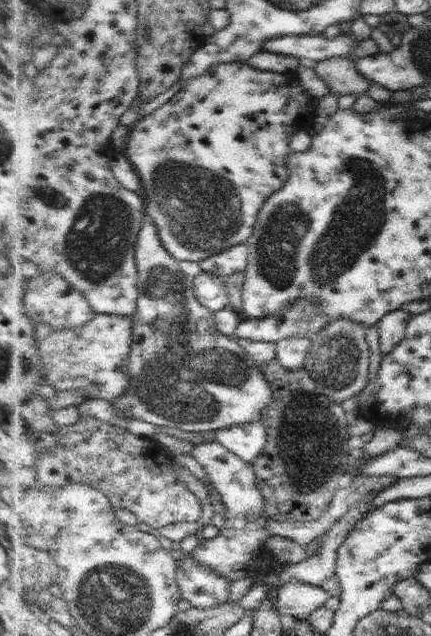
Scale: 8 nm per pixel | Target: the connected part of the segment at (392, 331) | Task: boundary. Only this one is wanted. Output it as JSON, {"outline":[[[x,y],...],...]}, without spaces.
{"outline":[[[399,309],[389,313],[378,324],[380,348],[384,354],[393,353],[407,334],[407,326],[414,314],[409,310]]]}

